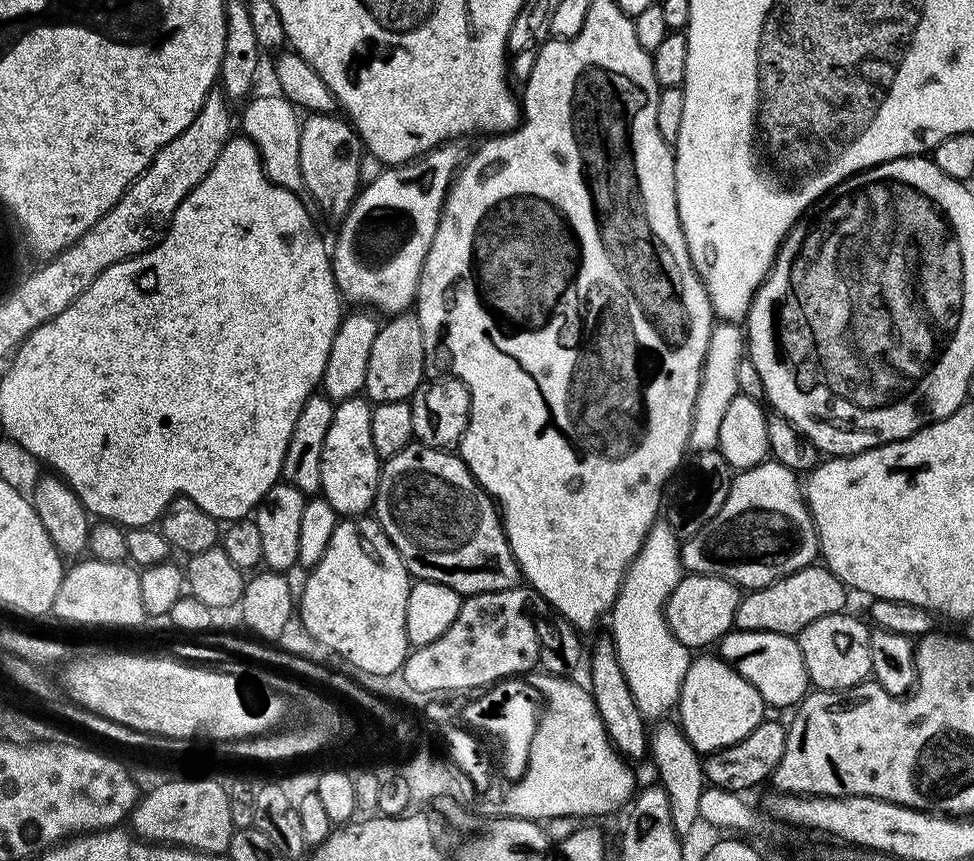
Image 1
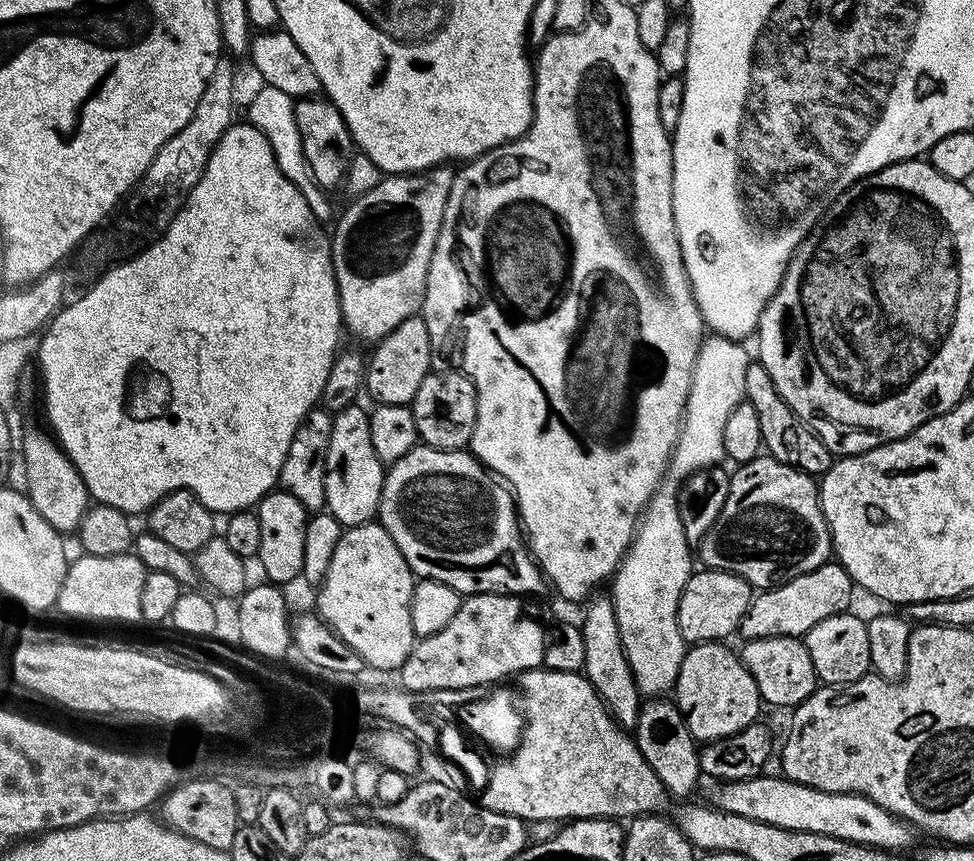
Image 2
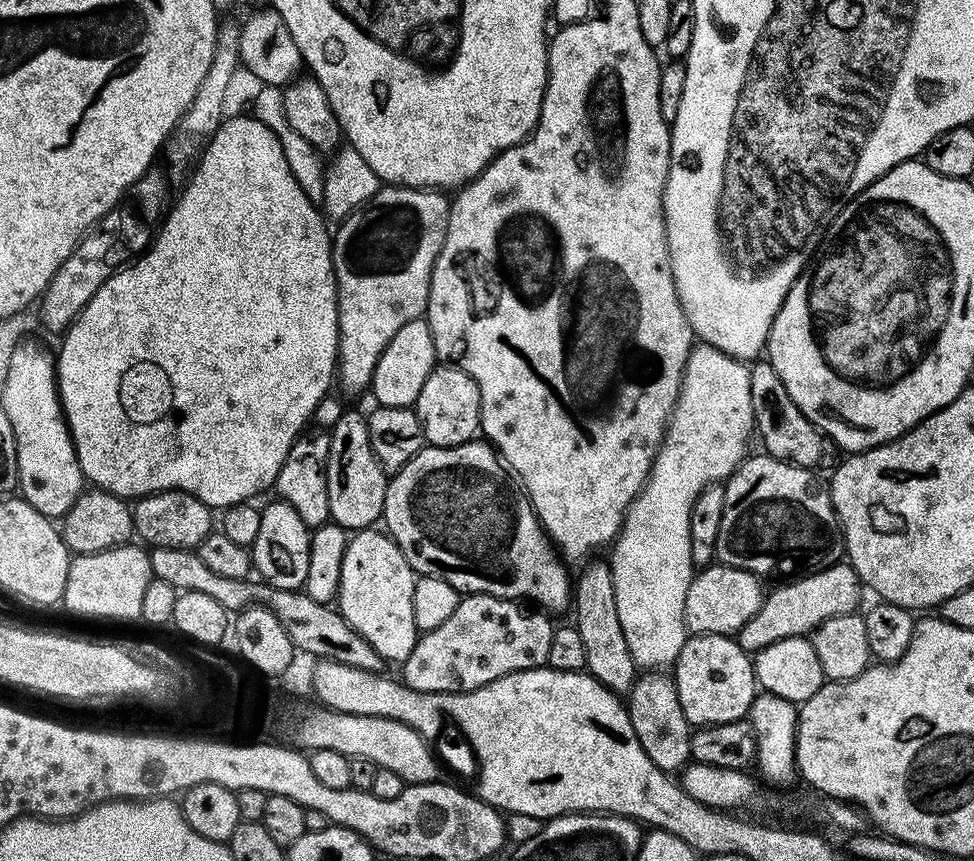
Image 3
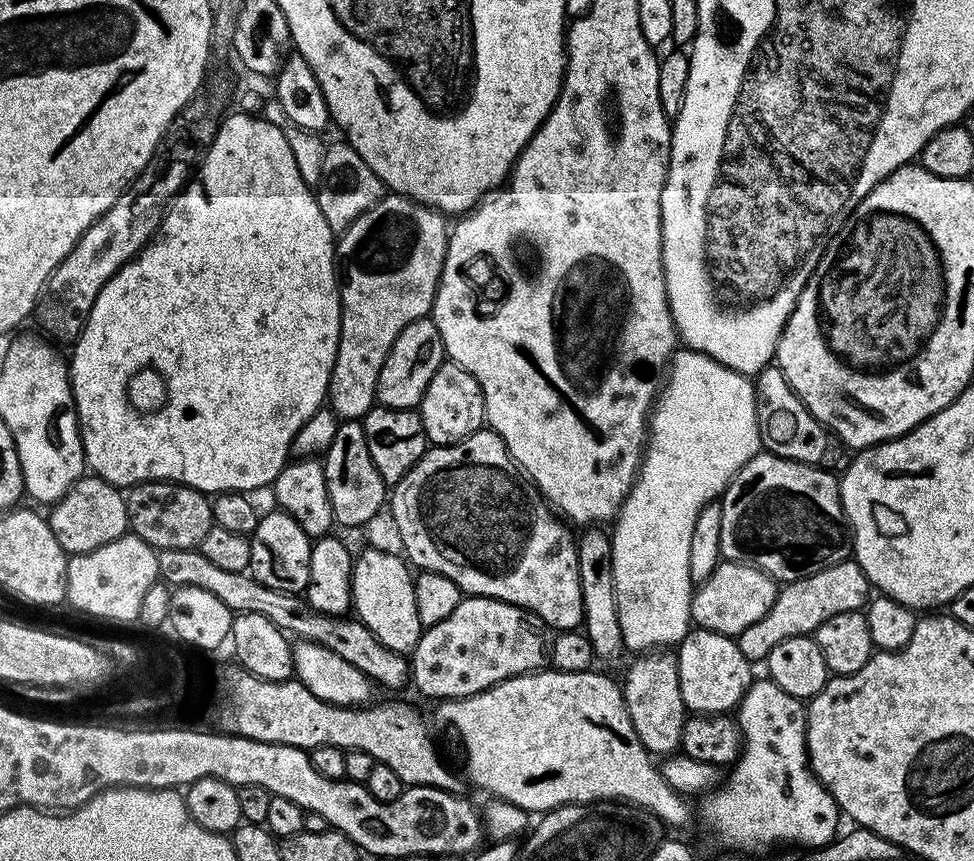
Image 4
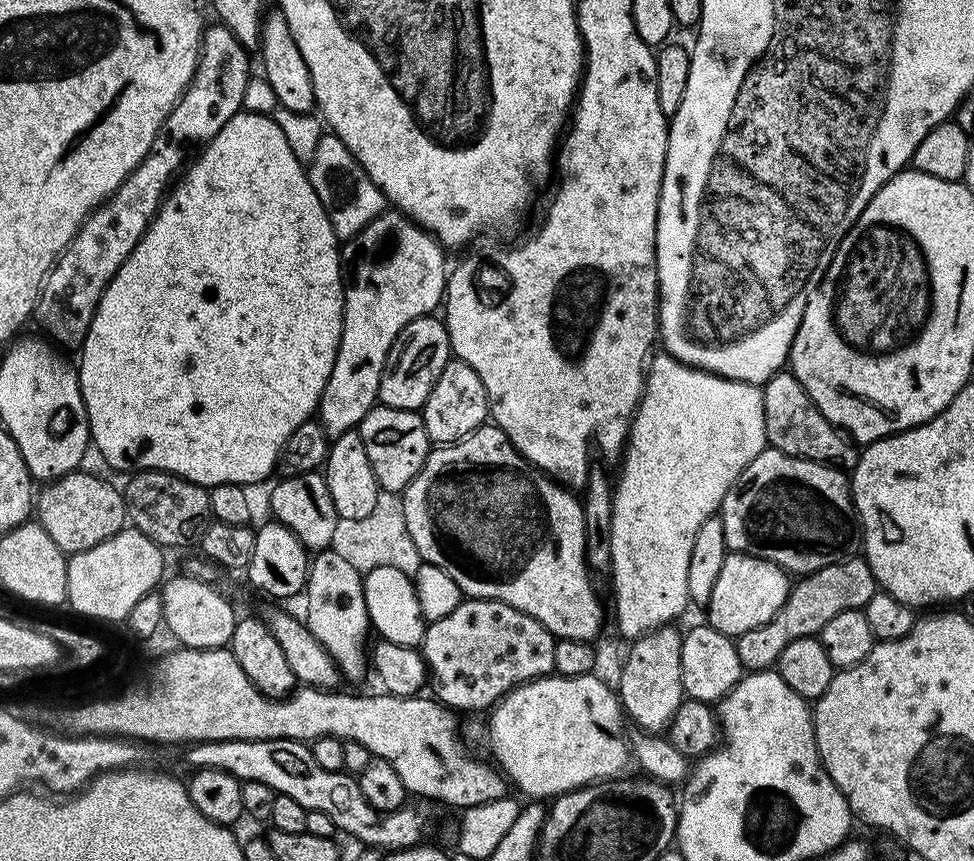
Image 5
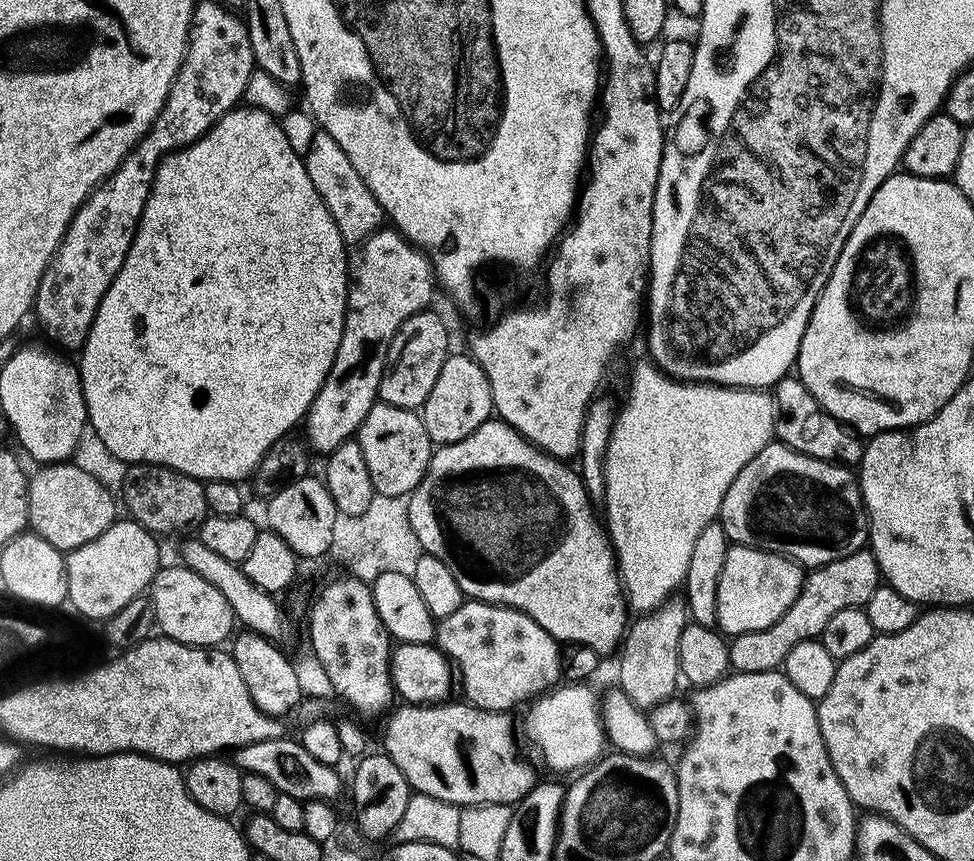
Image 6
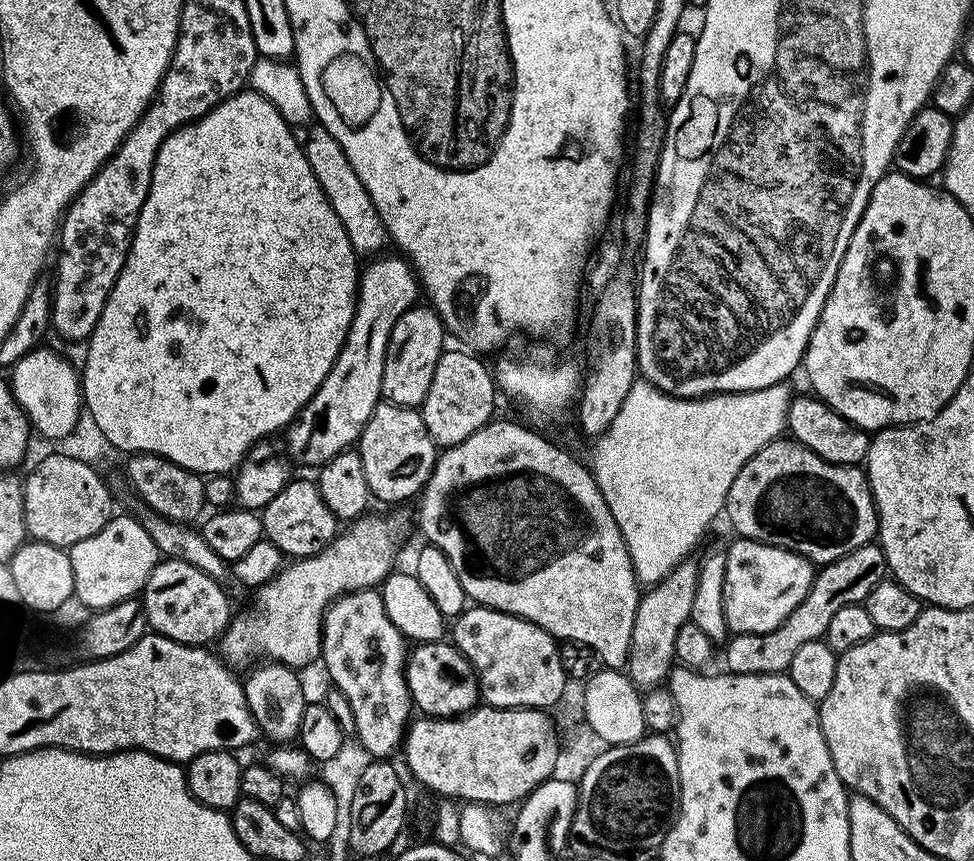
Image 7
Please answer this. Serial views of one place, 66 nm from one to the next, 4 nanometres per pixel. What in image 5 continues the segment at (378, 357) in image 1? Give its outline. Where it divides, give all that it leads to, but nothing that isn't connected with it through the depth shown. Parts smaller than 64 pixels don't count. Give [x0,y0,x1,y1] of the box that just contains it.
[379,314,452,412]

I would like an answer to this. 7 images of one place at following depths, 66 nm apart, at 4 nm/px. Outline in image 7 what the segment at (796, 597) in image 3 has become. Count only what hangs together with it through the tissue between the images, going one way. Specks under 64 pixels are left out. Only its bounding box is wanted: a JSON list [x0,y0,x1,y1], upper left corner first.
[723,542,888,676]

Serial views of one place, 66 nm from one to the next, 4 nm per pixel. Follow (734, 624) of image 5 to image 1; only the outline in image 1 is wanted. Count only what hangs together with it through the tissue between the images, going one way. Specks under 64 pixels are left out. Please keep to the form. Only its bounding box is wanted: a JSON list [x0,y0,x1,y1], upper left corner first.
[664,572,741,650]

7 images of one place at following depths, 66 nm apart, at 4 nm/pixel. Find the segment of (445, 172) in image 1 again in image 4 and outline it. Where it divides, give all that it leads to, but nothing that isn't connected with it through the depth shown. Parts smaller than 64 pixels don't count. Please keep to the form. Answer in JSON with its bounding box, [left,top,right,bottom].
[326,194,450,421]

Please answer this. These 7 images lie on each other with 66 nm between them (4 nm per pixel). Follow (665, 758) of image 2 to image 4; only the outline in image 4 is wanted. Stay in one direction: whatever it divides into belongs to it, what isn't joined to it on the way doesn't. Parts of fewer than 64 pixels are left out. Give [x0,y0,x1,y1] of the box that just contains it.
[622,650,686,758]

